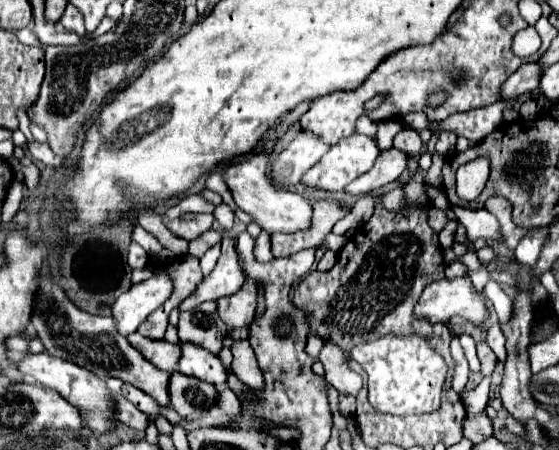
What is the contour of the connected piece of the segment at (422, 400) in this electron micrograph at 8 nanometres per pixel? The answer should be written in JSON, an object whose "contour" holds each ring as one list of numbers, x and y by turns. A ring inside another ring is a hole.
{"contour":[[392,335,392,341,394,343,388,343,388,337,376,339,374,343,378,343,378,351,374,351,372,343,352,347,352,359,356,359,368,373,370,405,376,411,390,415,422,415,436,411,440,407,440,393,446,379,444,359,432,351,424,339]]}

